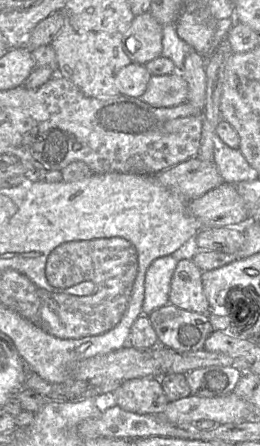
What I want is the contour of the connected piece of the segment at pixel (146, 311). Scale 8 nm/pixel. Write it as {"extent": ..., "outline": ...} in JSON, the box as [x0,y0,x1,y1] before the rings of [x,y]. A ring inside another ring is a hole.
{"extent":[142,256,178,316],"outline":[[[164,256],[154,260],[145,275],[142,314],[149,316],[169,303],[169,292],[178,256]]]}

